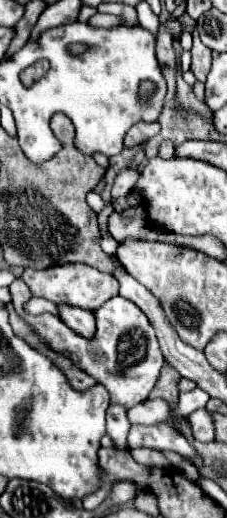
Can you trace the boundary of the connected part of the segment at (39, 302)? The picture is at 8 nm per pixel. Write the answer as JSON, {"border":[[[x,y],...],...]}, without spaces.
{"border":[[[32,297],[26,304],[25,310],[32,315],[38,315],[43,313],[43,311],[50,312],[56,316],[59,316],[59,311],[57,305],[51,301],[47,301],[43,298]]]}

